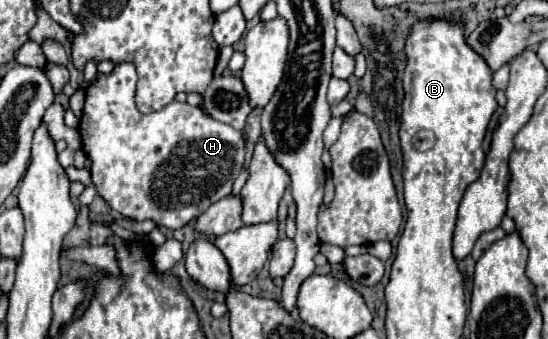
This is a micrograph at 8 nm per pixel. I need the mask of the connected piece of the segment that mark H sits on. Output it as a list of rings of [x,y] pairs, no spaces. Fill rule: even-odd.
[[[131,61],[117,63],[111,73],[97,73],[85,91],[85,109],[79,121],[79,135],[85,155],[91,159],[91,177],[99,195],[125,219],[155,221],[167,229],[179,229],[197,219],[219,199],[231,193],[235,177],[243,171],[243,133],[227,123],[215,121],[201,107],[171,101],[159,113],[143,115],[135,107],[137,71]]]

